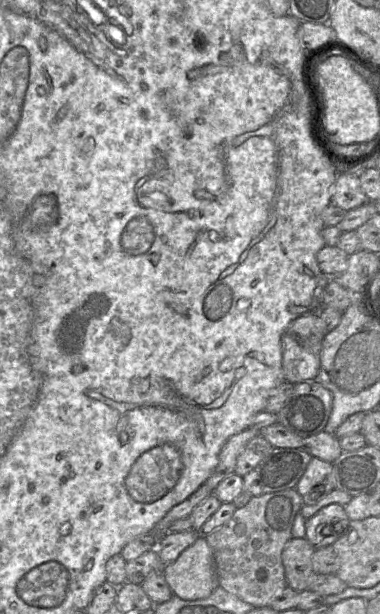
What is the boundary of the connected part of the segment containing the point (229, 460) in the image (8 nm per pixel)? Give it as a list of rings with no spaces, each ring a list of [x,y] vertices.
[[[245,429],[226,441],[219,453],[216,468],[205,482],[205,485],[210,489],[210,494],[214,494],[215,488],[223,479],[235,473],[238,455],[250,440],[260,434],[260,431]]]

